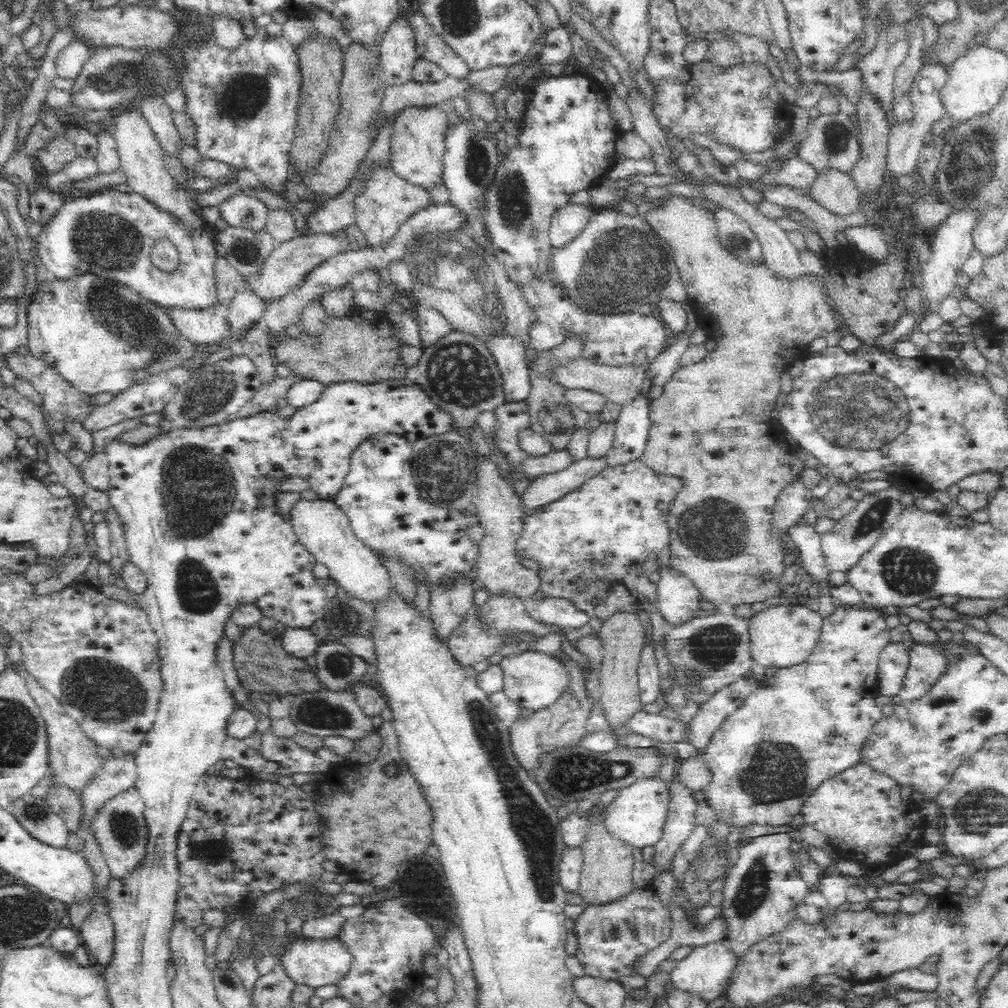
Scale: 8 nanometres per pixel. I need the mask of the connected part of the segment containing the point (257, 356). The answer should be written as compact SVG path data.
M264 322L254 324L239 346L239 350L256 365L263 386L268 386L268 383L273 383L278 377L271 347L270 332Z

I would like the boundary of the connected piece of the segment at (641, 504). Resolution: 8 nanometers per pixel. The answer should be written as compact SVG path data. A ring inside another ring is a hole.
M636 459L614 468L602 468L566 496L546 505L543 513L524 516L522 534L514 549L518 558L524 556L536 560L540 566L541 585L537 596L569 598L590 617L597 617L602 622L622 610L628 613L646 611L650 615L652 607L656 607L657 585L649 580L641 567L648 554L660 556L669 545L668 508L685 484L679 476L656 473Z

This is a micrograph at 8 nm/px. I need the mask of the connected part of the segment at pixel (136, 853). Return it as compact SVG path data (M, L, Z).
M130 788L108 800L88 825L88 830L92 831L96 843L100 845L100 851L108 863L112 879L126 877L137 868L144 858L146 838L148 838L148 829L146 829L143 814L144 808L144 802L137 789Z

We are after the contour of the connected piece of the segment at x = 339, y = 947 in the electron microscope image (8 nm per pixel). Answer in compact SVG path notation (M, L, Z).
M301 936L286 947L280 958L288 976L297 984L318 988L338 984L347 975L352 964L348 947L336 936L334 938L310 939Z

